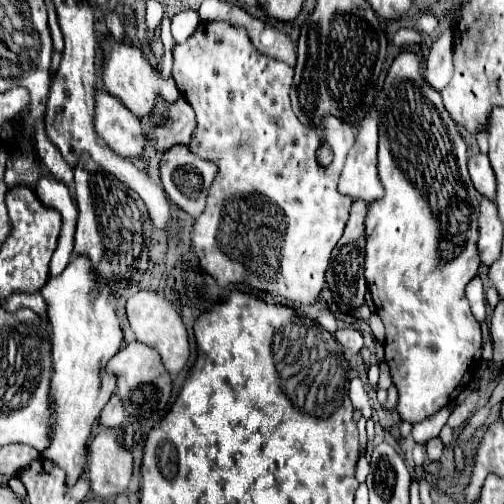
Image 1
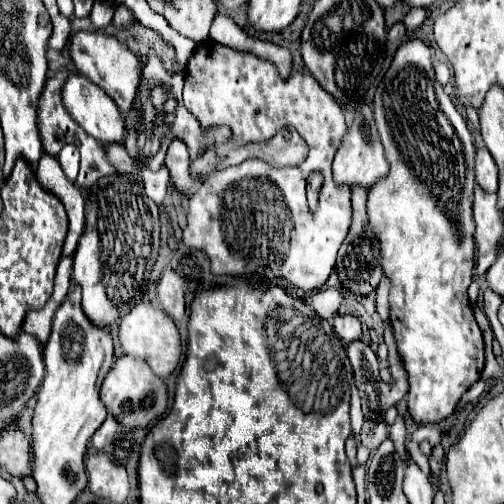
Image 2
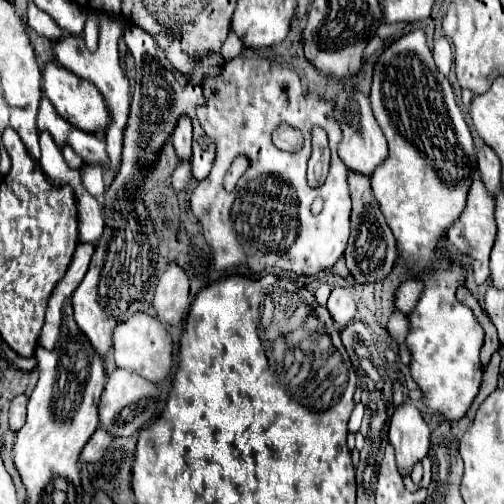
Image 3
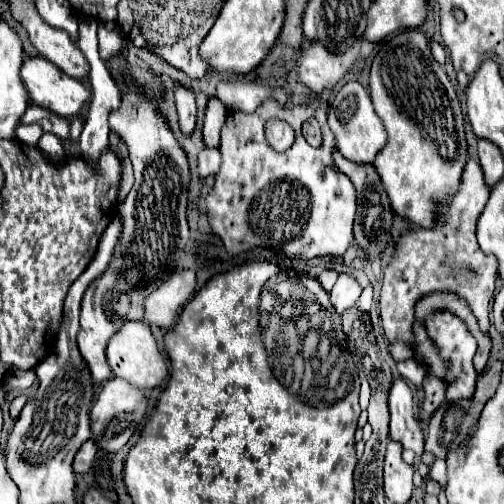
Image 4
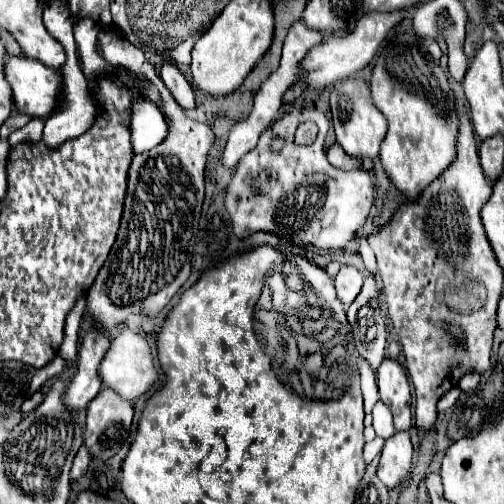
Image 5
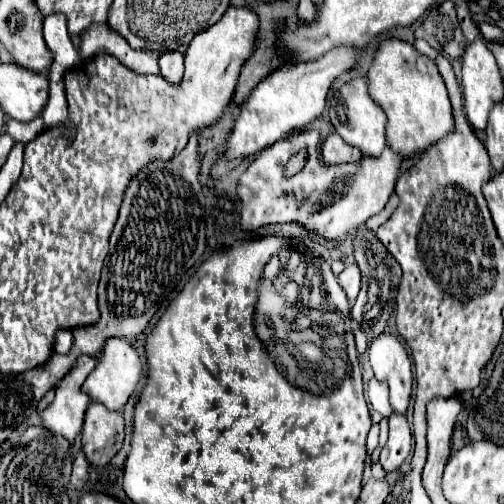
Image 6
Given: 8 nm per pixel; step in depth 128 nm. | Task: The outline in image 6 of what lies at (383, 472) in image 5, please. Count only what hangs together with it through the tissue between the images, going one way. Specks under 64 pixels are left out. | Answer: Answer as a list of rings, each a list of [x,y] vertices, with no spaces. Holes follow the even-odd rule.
[[[392,414],[388,420],[388,442],[382,448],[380,454],[380,464],[386,472],[392,472],[396,468],[400,468],[400,464],[406,460],[406,456],[410,454],[410,444],[412,444],[412,434],[406,422],[404,414]]]

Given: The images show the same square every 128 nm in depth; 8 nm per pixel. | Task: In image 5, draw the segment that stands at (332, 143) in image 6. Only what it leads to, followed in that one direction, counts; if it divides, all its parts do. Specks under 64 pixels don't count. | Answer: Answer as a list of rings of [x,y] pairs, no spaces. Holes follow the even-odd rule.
[[[332,144],[328,148],[328,162],[340,170],[354,170],[354,168],[364,168],[364,158],[356,156],[346,156],[344,148],[340,144]]]

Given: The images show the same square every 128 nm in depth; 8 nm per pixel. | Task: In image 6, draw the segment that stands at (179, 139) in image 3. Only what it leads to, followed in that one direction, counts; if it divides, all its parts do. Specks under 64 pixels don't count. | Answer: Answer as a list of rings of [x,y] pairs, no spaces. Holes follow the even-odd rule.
[[[174,50],[174,52],[162,52],[160,54],[160,74],[170,82],[170,84],[178,84],[182,80],[182,72],[184,72],[184,56]]]

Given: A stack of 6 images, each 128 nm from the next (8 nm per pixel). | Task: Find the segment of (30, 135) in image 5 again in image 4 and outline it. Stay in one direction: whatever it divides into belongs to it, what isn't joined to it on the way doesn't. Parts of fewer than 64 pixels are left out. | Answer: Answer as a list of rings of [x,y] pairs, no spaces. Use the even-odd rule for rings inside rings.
[[[30,124],[30,126],[20,126],[16,130],[16,140],[18,142],[24,142],[28,146],[36,146],[38,140],[42,136],[42,128],[38,124]]]

